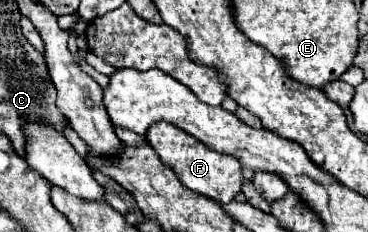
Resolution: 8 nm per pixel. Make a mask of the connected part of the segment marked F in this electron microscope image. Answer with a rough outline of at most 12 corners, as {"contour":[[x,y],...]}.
{"contour":[[170,123],[146,141],[192,191],[230,203],[242,167]]}

